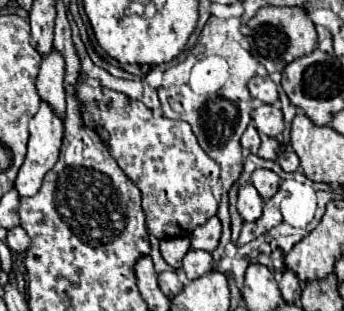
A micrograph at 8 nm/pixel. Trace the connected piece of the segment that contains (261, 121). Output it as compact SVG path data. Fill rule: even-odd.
M262 104L260 108L256 108L252 114L252 120L256 124L256 130L266 136L278 136L284 130L282 110L270 104Z

